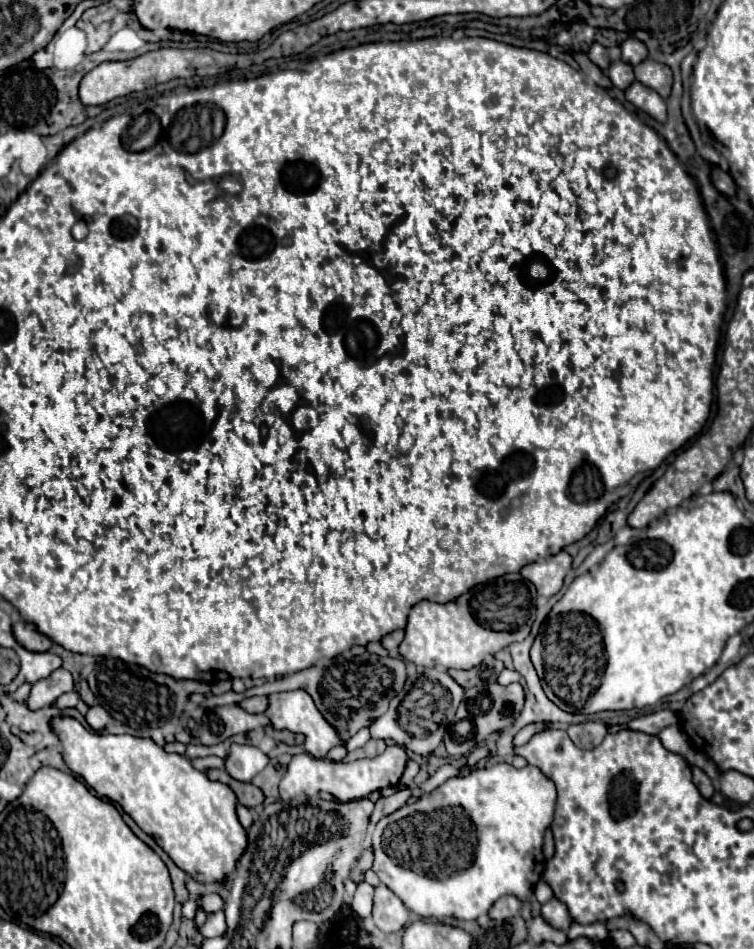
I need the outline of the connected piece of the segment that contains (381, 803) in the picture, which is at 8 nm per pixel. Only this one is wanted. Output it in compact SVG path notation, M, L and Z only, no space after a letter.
M408 789L398 791L396 795L392 795L392 797L388 797L388 799L378 799L378 801L376 801L376 809L374 809L372 817L370 817L370 825L376 825L384 815L390 815L390 813L394 813L396 809L400 809L400 807L406 803L406 799L410 799L410 791L408 791Z

